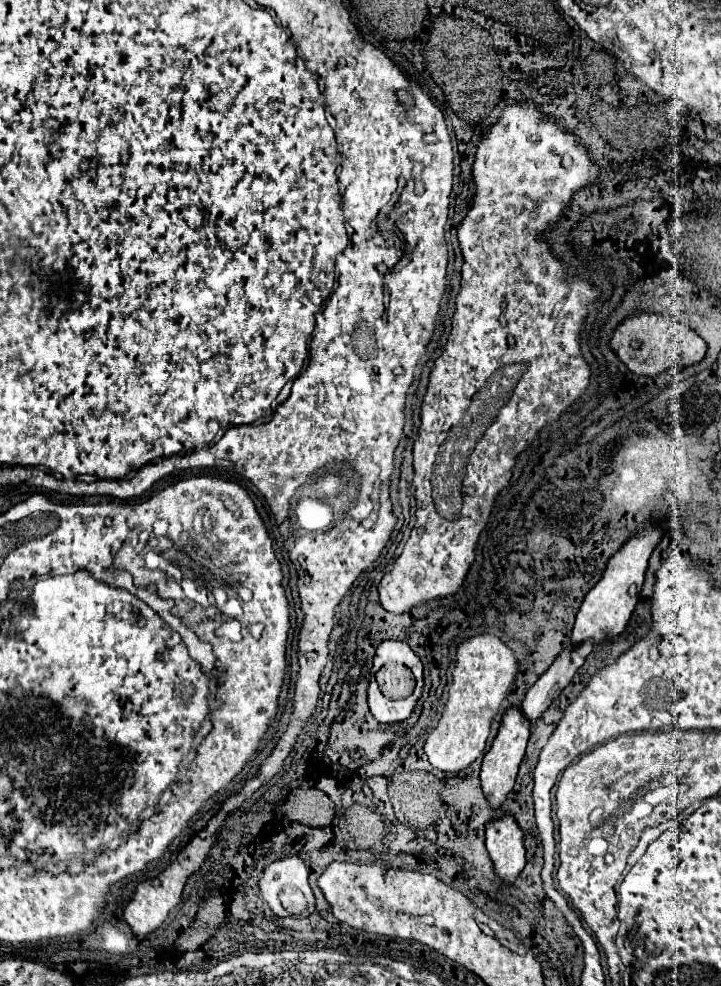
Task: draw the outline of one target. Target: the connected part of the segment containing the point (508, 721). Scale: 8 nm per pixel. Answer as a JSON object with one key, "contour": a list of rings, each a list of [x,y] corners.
{"contour":[[[508,707],[506,713],[500,719],[500,727],[498,727],[498,735],[490,747],[490,751],[484,755],[482,761],[482,771],[480,771],[480,779],[482,779],[482,789],[486,799],[490,801],[492,807],[500,807],[506,801],[506,795],[512,791],[514,787],[514,779],[518,773],[518,765],[524,759],[524,751],[526,751],[526,743],[530,737],[530,723],[524,717],[520,707]]]}

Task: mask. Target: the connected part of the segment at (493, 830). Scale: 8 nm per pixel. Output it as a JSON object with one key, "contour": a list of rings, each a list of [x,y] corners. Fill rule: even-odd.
{"contour":[[[512,815],[486,823],[486,849],[494,861],[496,875],[504,881],[514,881],[526,865],[524,833]]]}

